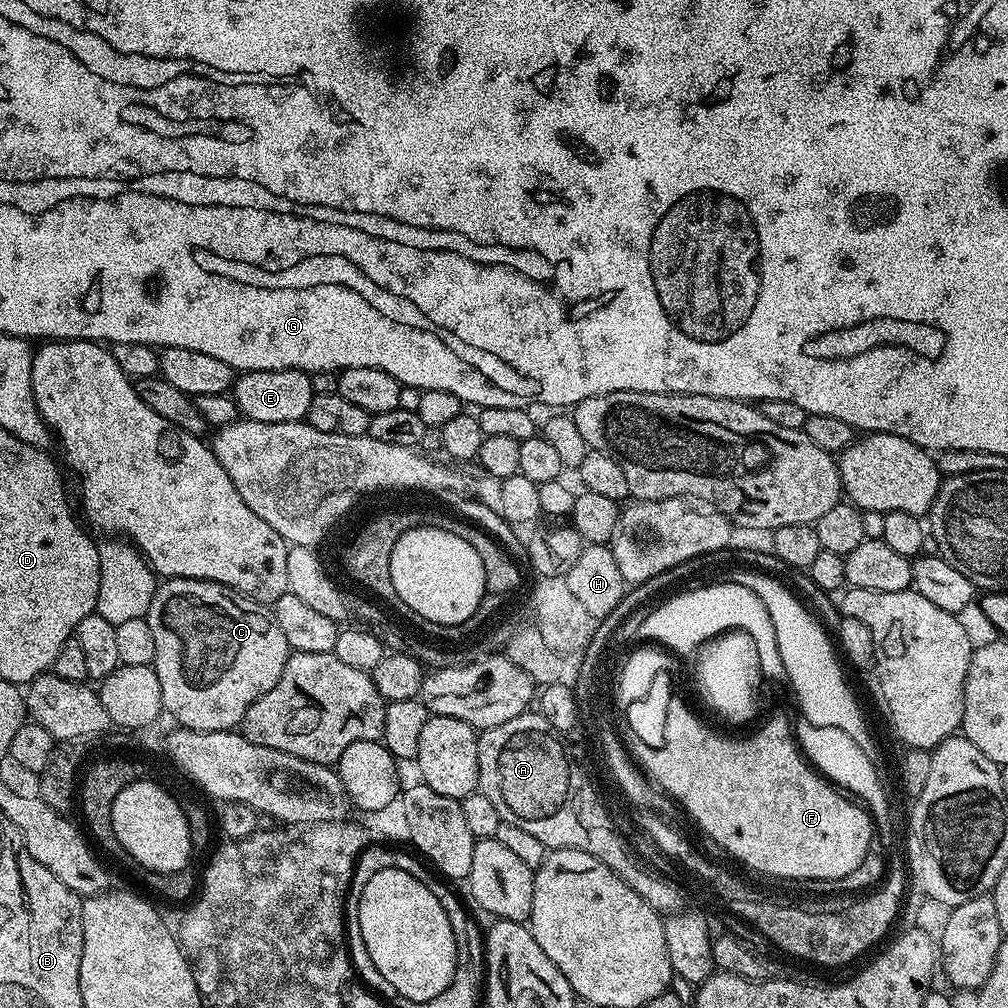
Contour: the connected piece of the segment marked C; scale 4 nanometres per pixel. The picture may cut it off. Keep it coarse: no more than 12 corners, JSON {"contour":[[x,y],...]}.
{"contour":[[165,579],[146,619],[179,727],[226,732],[290,655],[271,607]]}

